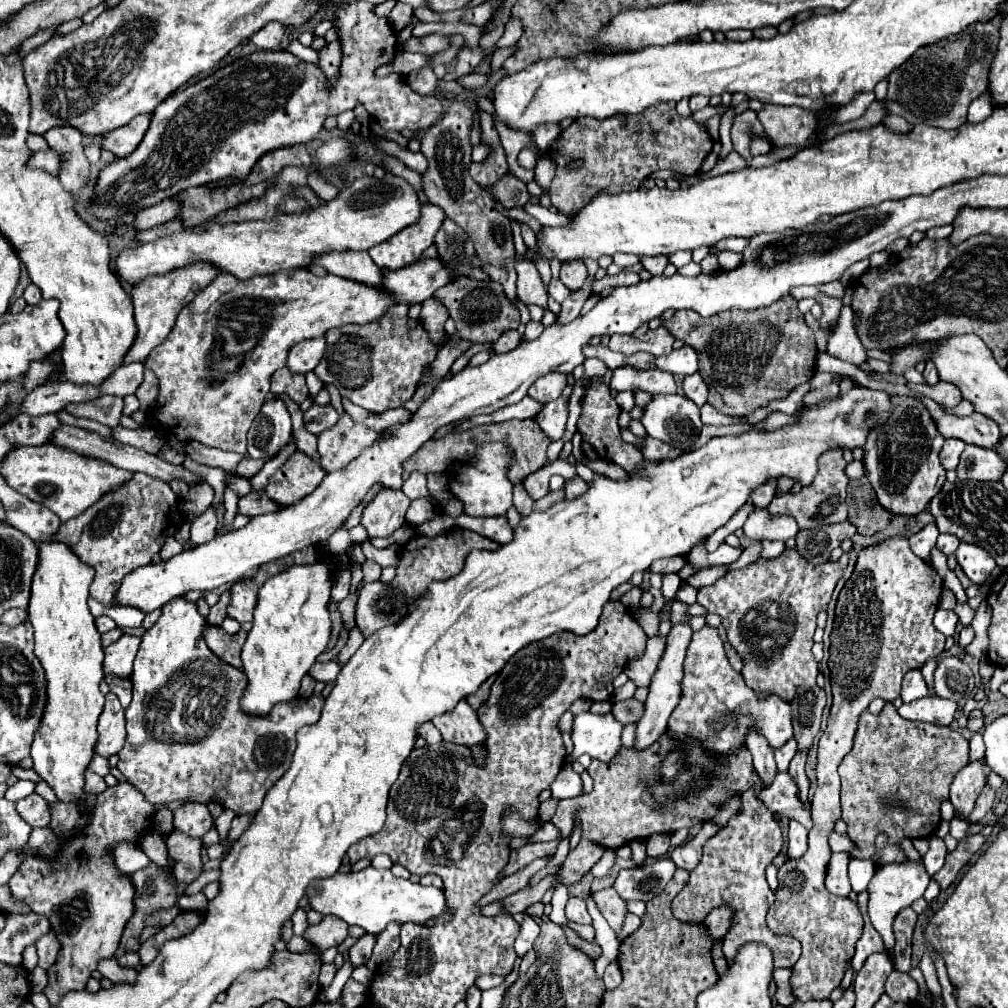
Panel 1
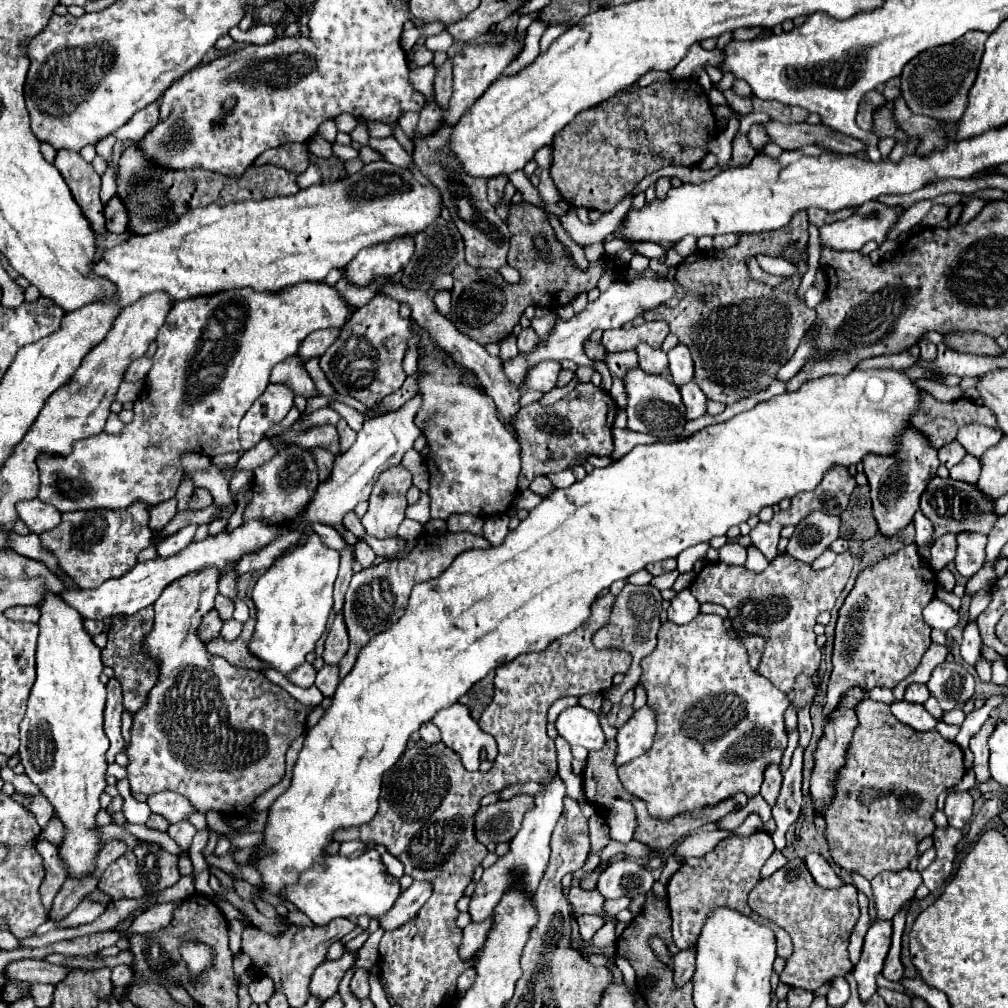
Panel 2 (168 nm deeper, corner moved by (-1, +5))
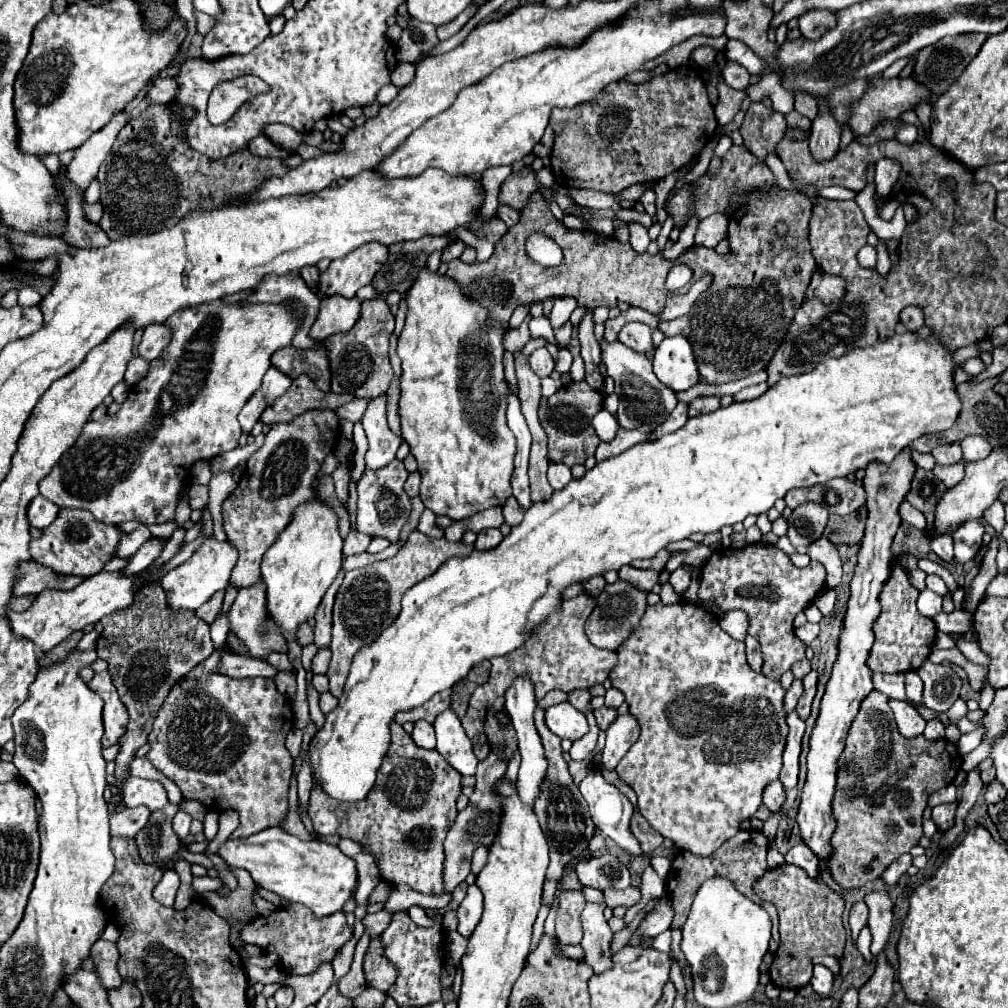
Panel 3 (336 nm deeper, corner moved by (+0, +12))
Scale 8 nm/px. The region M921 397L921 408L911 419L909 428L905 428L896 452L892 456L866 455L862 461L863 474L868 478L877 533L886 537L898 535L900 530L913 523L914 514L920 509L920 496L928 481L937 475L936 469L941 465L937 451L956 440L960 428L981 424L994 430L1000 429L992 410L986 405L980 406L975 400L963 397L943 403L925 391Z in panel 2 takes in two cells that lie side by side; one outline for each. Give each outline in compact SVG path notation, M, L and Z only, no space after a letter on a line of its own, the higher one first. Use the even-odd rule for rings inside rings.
M923 391L921 393L922 404L917 415L911 419L911 425L917 430L917 433L929 443L929 447L932 447L938 451L939 448L945 446L945 444L952 443L957 438L957 432L962 427L967 425L981 424L984 427L993 428L994 430L1000 429L1000 425L997 422L996 416L992 413L992 410L986 405L978 404L975 400L968 398L958 398L954 402L939 402L931 394Z
M909 425L892 456L866 455L862 464L863 474L868 478L877 533L886 537L898 535L900 530L913 523L914 514L920 509L920 496L928 481L937 475L936 469L941 465L937 450L929 447L929 443Z

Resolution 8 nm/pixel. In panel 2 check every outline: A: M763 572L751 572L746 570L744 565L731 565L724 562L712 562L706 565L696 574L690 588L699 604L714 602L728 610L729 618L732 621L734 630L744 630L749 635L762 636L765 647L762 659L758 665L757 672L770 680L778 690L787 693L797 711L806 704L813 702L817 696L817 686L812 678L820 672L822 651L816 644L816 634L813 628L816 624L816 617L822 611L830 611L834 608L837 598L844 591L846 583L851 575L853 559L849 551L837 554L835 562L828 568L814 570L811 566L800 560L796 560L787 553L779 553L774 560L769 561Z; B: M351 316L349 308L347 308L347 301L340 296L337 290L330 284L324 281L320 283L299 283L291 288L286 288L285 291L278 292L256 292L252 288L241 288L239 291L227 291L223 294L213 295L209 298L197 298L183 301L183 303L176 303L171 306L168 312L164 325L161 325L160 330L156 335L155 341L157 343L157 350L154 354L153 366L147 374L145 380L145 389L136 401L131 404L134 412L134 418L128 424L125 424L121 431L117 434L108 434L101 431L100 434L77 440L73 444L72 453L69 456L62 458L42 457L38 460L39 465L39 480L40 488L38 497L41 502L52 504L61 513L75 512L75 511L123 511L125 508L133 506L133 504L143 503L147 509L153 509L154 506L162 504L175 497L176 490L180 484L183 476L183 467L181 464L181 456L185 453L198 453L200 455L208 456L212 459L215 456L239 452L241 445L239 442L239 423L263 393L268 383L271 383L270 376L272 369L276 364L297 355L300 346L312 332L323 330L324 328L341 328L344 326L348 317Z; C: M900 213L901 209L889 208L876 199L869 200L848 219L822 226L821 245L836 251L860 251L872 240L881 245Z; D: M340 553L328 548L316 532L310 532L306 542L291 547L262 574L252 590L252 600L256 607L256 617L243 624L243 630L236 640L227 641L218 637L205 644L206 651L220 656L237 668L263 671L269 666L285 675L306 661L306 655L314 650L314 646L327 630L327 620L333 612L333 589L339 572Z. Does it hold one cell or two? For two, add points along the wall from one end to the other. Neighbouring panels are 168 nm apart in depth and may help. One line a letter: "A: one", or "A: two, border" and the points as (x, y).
A: two, border (810, 677), (802, 672), (794, 680), (788, 694)
B: one
C: one
D: two, border (254, 618), (254, 628), (249, 639), (248, 649), (268, 665)

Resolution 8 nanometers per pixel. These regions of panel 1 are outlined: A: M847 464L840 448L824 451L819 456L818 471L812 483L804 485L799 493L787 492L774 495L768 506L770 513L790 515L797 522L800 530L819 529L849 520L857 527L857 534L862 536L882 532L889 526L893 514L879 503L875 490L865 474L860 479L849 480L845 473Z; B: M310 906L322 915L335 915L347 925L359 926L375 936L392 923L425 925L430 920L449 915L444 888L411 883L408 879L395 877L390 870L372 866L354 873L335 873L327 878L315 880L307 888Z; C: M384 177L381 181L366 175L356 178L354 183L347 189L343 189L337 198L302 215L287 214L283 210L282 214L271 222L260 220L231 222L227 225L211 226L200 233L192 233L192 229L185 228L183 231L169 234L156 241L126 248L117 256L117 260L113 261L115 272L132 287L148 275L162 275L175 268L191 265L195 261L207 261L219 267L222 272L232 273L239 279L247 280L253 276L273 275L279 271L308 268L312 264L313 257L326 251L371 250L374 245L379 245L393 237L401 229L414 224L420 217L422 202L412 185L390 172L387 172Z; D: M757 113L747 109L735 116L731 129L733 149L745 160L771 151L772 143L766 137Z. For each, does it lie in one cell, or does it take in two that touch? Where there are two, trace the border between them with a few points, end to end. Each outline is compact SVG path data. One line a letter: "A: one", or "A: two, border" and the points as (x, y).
A: two, border (849, 480), (845, 489), (848, 519)
B: one
C: one
D: two, border (765, 136), (755, 134), (750, 139), (750, 157)

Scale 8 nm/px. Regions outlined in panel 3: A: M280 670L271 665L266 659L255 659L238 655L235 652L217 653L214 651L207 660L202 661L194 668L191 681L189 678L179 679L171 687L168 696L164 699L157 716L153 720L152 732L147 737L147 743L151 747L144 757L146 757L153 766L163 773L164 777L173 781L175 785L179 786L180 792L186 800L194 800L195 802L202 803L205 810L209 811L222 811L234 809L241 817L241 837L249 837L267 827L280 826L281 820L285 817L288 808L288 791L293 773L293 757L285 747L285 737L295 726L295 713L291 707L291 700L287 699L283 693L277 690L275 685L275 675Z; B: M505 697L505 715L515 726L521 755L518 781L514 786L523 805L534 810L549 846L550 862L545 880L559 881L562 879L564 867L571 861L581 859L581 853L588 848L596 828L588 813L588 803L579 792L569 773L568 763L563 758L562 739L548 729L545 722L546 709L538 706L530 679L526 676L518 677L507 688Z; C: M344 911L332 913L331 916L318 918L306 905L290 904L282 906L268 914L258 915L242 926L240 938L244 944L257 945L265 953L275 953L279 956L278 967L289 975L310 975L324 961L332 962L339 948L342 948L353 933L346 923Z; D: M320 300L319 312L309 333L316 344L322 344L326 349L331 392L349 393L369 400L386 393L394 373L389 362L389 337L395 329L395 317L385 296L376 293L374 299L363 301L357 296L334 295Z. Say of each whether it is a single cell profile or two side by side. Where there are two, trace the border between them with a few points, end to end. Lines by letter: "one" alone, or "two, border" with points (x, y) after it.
A: two, border (192, 678), (197, 678), (210, 671), (225, 673), (233, 677), (264, 676), (272, 678)
B: two, border (538, 706), (532, 719), (547, 759), (547, 768), (534, 809)
C: one
D: two, border (362, 300), (358, 318), (354, 324), (343, 332), (327, 337), (322, 343)

